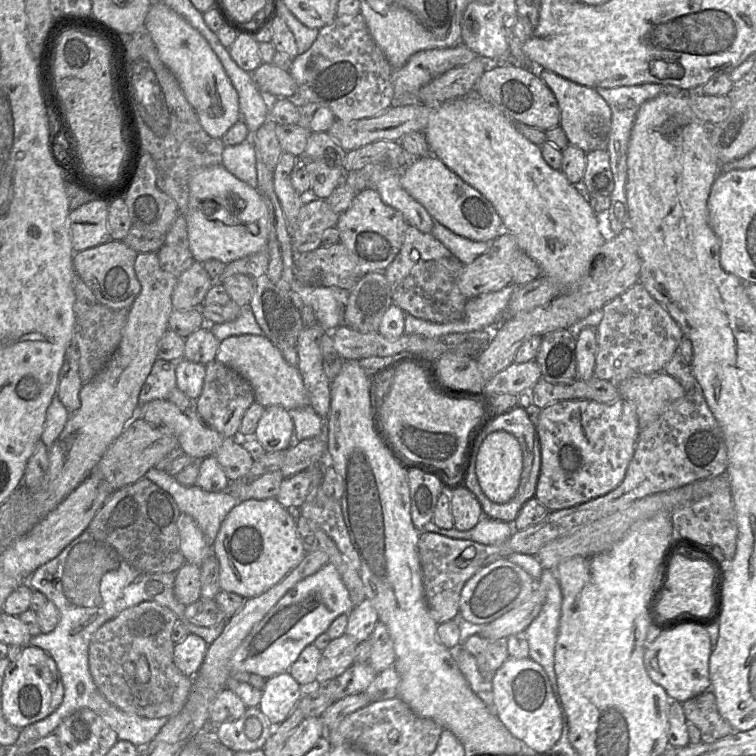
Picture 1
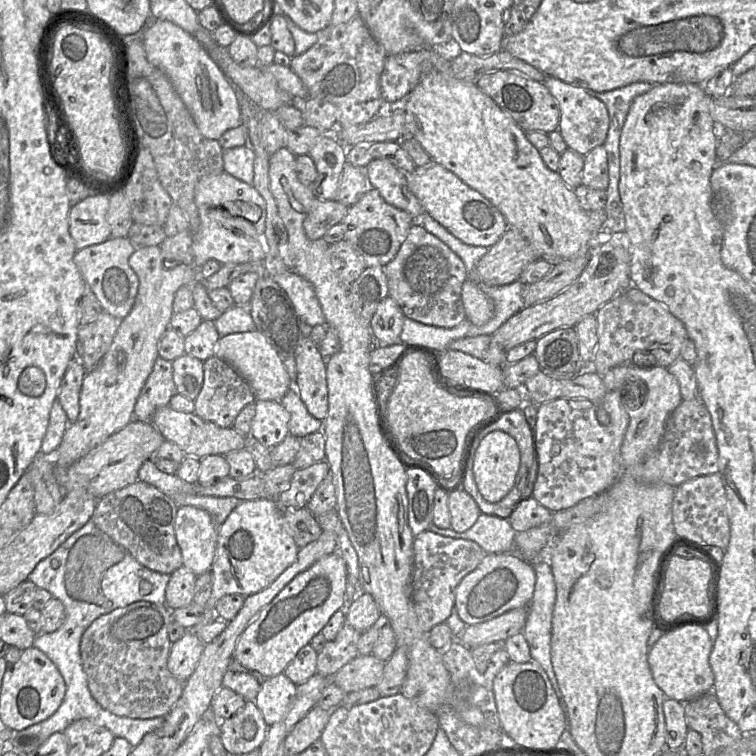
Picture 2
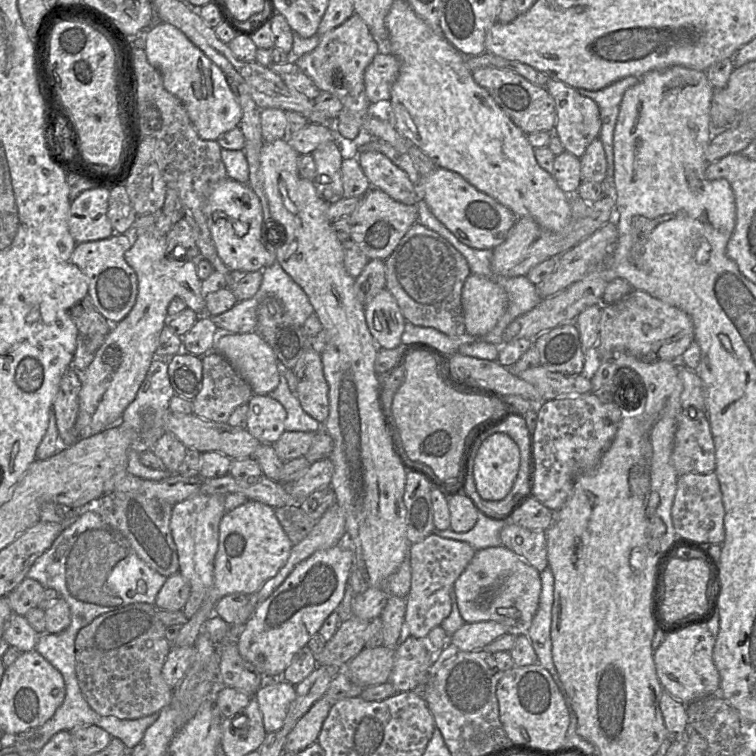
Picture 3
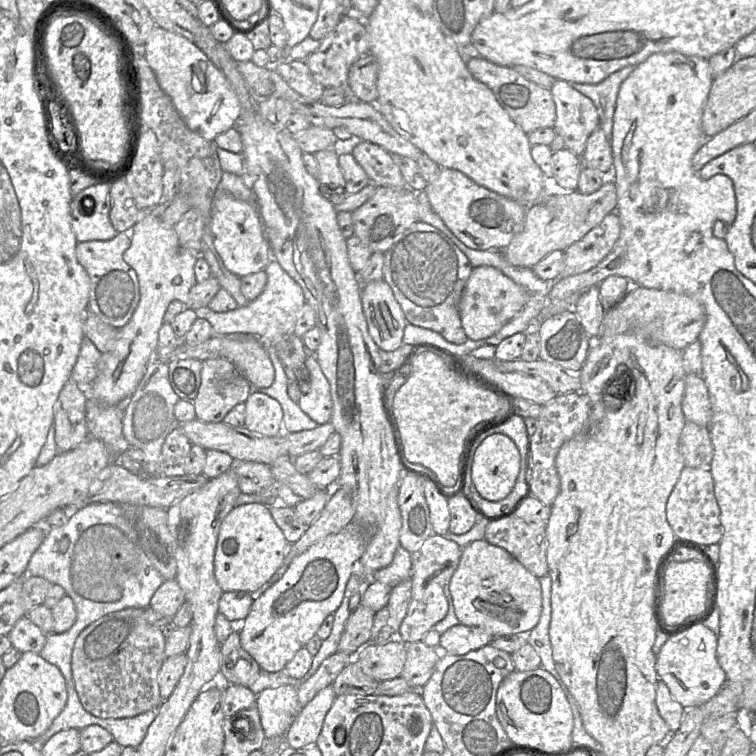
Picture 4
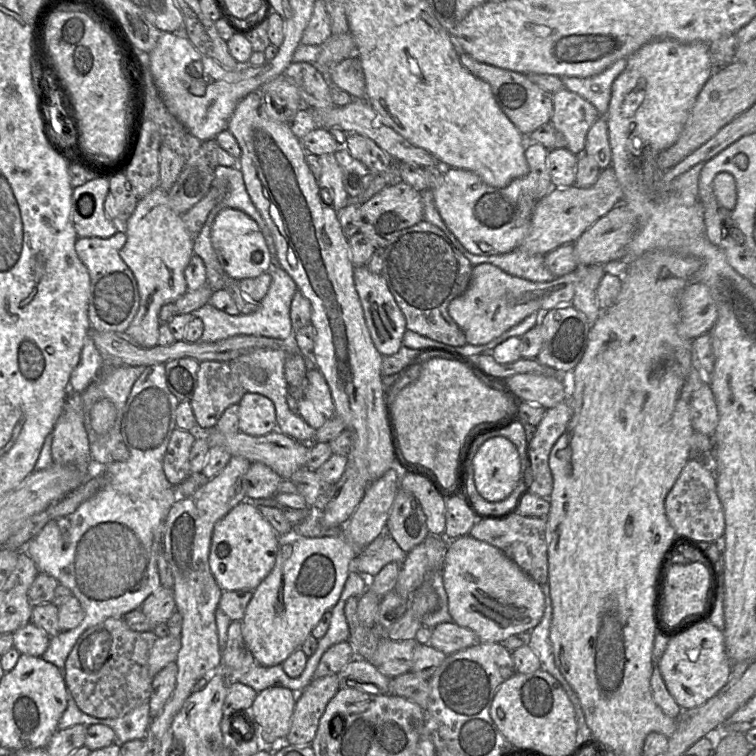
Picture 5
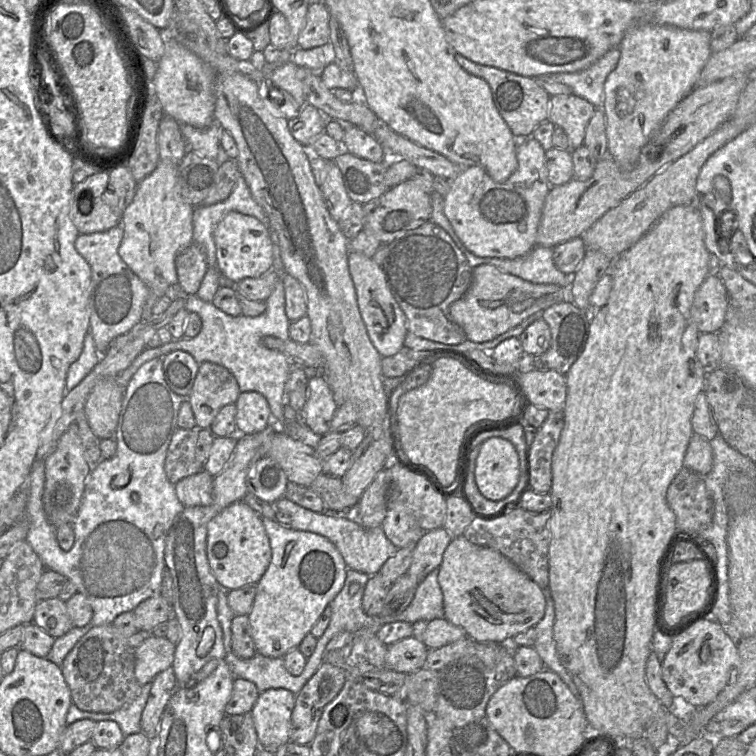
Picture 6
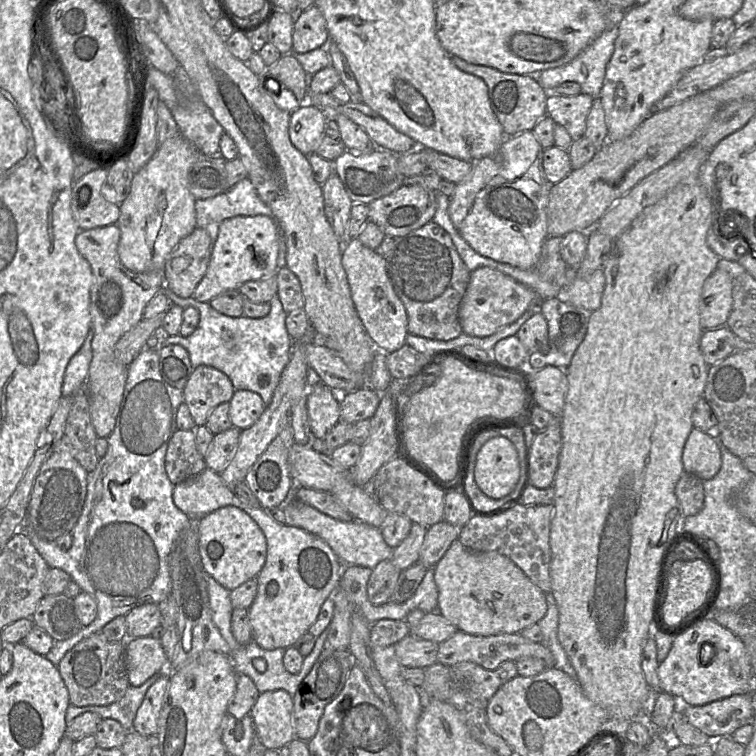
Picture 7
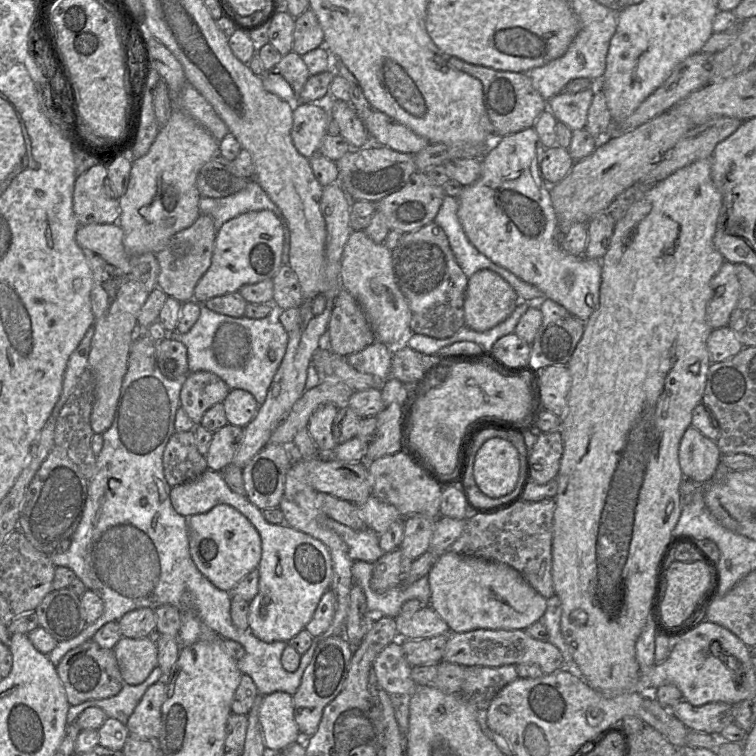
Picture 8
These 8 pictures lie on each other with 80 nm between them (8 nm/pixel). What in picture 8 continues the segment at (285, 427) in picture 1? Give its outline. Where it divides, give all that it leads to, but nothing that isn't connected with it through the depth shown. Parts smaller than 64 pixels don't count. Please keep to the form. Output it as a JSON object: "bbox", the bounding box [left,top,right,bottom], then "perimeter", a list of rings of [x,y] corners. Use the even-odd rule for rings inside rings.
{"bbox":[223,389,260,428],"perimeter":[[[232,389],[223,406],[228,423],[244,428],[255,418],[260,405],[250,392]]]}

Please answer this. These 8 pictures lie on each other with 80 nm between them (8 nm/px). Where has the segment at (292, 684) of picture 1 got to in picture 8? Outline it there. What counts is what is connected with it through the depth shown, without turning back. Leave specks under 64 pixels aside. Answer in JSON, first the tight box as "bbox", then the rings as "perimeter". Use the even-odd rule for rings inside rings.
{"bbox":[259,691,302,751],"perimeter":[[[276,691],[261,698],[259,721],[268,750],[281,751],[290,743],[302,740],[294,719],[293,698],[286,692]]]}

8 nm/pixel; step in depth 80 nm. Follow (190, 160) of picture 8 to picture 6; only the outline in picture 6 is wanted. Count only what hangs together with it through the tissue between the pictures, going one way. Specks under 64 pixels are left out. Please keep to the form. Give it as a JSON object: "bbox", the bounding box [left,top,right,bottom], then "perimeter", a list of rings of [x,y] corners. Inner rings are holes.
{"bbox":[118,160,194,320],"perimeter":[[[160,160],[154,171],[138,182],[133,201],[122,213],[123,239],[118,248],[119,256],[149,289],[142,320],[152,317],[151,310],[158,299],[173,294],[178,289],[175,257],[179,251],[193,243],[193,211],[194,207],[181,194],[178,164]]]}

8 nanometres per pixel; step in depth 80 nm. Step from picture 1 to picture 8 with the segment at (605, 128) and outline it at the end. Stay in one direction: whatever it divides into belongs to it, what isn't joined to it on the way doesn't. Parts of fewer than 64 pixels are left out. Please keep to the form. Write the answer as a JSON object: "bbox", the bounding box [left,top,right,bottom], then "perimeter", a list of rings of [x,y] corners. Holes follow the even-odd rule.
{"bbox":[547,87,595,132],"perimeter":[[[595,87],[577,93],[563,91],[547,102],[547,108],[558,122],[567,125],[573,132],[584,129],[594,90]]]}

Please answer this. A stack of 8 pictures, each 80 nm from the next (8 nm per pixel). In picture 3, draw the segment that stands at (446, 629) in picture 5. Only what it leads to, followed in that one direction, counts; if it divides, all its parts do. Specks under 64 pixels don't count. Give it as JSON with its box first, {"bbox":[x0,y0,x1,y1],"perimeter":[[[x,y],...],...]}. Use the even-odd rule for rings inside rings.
{"bbox":[449,621,509,651],"perimeter":[[[495,621],[465,623],[450,638],[449,643],[461,651],[482,650],[497,638],[509,633],[509,628]]]}

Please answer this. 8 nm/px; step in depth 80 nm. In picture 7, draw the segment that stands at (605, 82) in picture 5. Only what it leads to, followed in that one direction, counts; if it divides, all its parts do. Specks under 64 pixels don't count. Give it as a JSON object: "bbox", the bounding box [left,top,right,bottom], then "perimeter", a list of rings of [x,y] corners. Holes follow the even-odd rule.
{"bbox":[537,24,618,99],"perimeter":[[[618,24],[611,25],[572,61],[541,71],[537,79],[548,92],[564,82],[577,82],[581,93],[599,99],[617,36]]]}

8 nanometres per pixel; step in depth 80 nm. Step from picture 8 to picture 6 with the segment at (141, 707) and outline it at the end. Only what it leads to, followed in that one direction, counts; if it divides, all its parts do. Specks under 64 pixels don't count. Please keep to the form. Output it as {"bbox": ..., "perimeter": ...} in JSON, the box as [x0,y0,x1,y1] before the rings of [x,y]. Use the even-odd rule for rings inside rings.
{"bbox":[141,666,177,737],"perimeter":[[[172,666],[159,673],[151,683],[149,697],[141,715],[141,731],[155,737],[164,709],[177,688]]]}

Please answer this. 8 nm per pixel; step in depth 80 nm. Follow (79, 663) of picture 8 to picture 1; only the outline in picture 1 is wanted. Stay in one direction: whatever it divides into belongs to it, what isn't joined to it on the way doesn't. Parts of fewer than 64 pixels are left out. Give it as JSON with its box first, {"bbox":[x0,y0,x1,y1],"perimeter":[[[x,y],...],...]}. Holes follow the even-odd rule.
{"bbox":[88,601,193,718],"perimeter":[[[145,601],[121,611],[105,622],[93,634],[88,648],[88,665],[93,681],[103,697],[118,709],[145,718],[172,717],[184,707],[192,687],[193,677],[184,675],[174,663],[174,647],[171,634],[178,619],[173,611],[153,601]],[[140,656],[147,658],[150,679],[139,683],[135,662]]]}

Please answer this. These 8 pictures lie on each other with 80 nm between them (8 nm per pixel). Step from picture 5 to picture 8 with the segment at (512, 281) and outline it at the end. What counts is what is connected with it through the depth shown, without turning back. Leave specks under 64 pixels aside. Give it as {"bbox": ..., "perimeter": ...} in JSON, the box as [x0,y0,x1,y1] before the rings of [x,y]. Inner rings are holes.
{"bbox":[465,269,520,332],"perimeter":[[[482,269],[468,279],[465,326],[484,332],[503,322],[520,302],[515,290],[497,273]]]}

